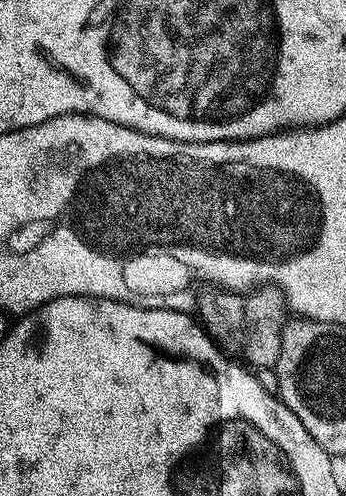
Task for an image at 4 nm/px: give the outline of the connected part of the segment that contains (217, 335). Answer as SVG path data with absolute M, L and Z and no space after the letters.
M262 287L247 293L213 291L210 297L205 297L199 301L199 309L200 305L200 324L226 357L246 367L252 367L254 370L272 369L276 366L279 359L279 347L281 346L281 331L287 324L287 316L285 317L287 306L280 293L269 287Z

